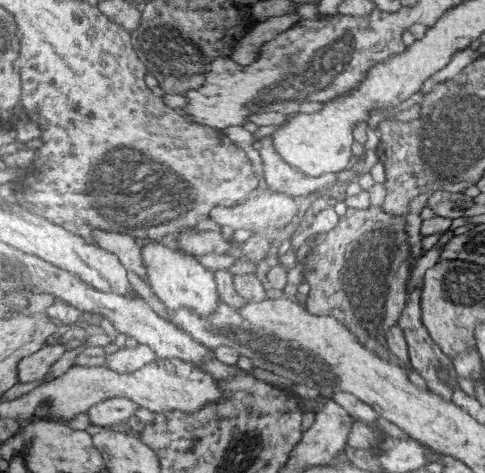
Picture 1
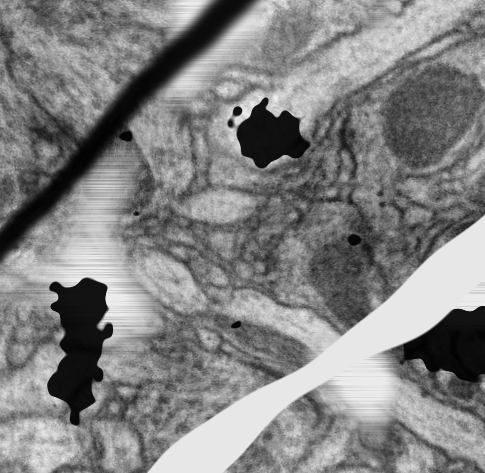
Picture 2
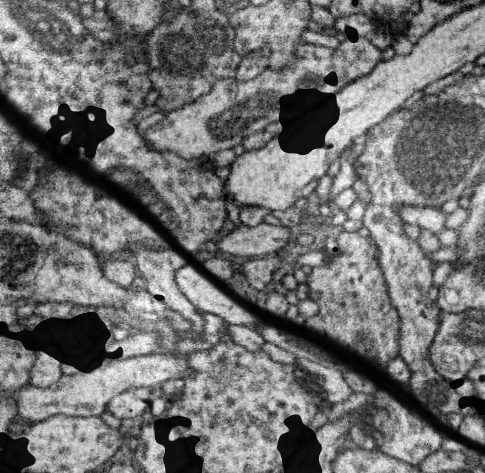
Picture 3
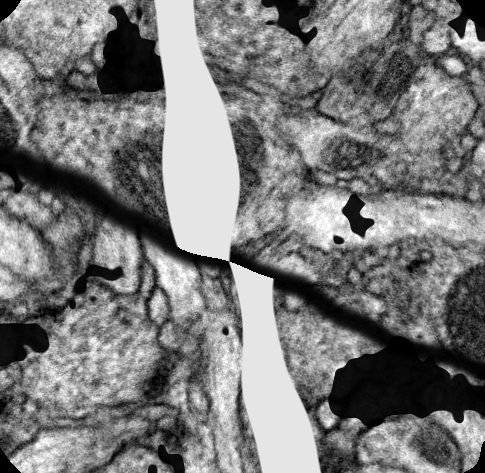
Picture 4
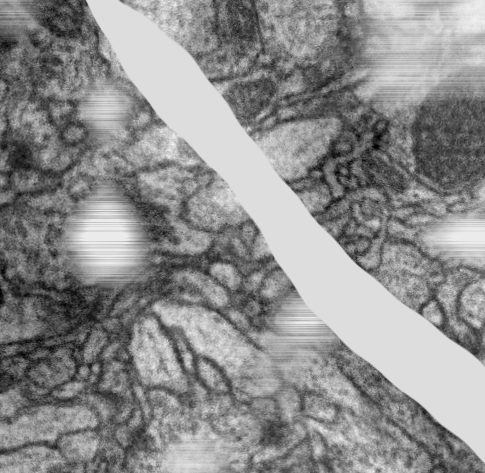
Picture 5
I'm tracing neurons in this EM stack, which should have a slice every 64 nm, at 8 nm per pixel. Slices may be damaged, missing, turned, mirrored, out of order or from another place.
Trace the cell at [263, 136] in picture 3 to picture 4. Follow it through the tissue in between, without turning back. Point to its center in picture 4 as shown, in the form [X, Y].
[359, 186]

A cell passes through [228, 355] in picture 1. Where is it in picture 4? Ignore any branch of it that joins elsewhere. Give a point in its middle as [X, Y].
[158, 303]

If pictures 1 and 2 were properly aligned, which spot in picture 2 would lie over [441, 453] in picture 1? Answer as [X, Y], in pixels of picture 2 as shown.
[451, 454]

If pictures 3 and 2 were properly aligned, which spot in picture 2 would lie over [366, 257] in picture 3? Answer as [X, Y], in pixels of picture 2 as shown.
[345, 224]

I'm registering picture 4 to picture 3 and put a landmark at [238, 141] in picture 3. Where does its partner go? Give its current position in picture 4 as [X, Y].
[345, 176]

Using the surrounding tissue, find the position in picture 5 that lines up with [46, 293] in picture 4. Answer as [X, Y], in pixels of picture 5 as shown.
[124, 422]

